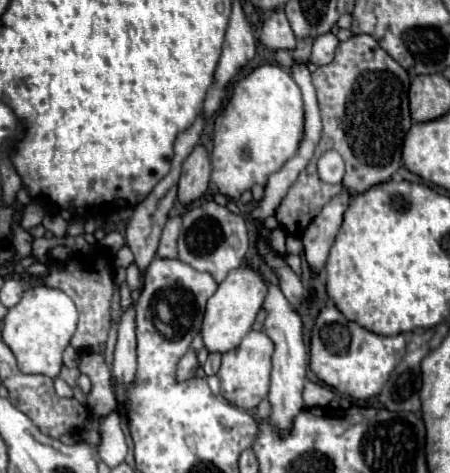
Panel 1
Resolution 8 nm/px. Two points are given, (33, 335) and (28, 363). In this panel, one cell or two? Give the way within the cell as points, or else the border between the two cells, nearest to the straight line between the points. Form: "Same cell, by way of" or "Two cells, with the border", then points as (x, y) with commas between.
Same cell, by way of (34, 349)

